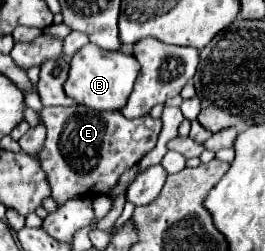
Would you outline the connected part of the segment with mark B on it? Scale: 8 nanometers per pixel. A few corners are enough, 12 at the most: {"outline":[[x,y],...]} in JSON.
{"outline":[[88,43],[64,91],[90,109],[120,111],[140,65]]}

